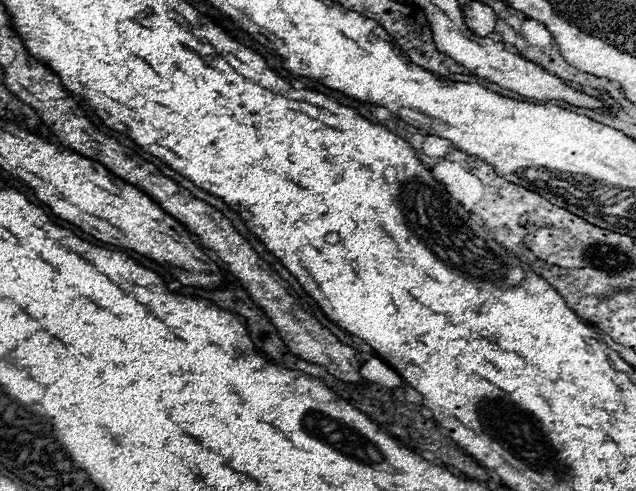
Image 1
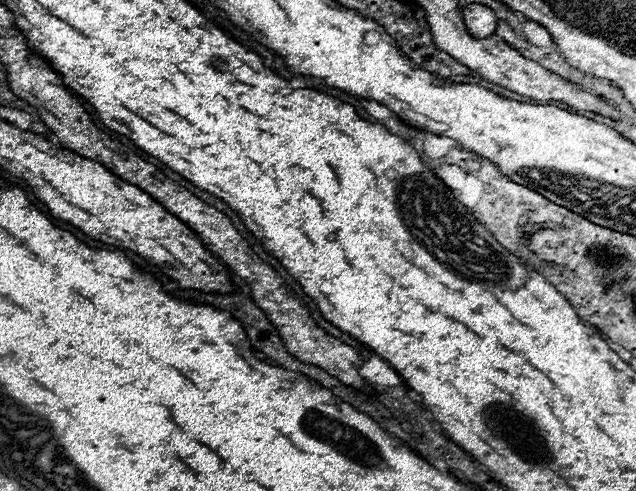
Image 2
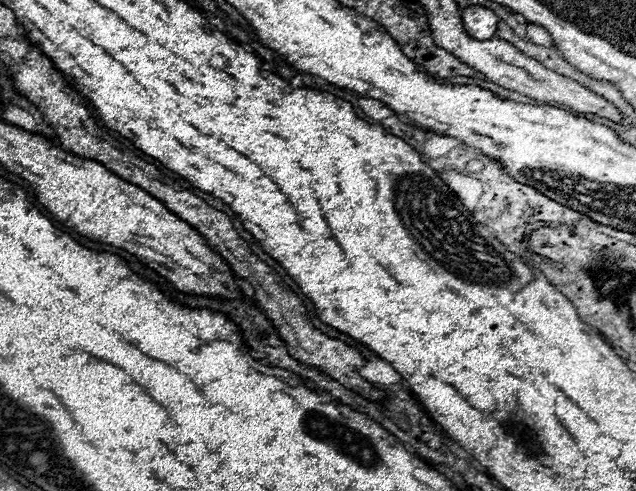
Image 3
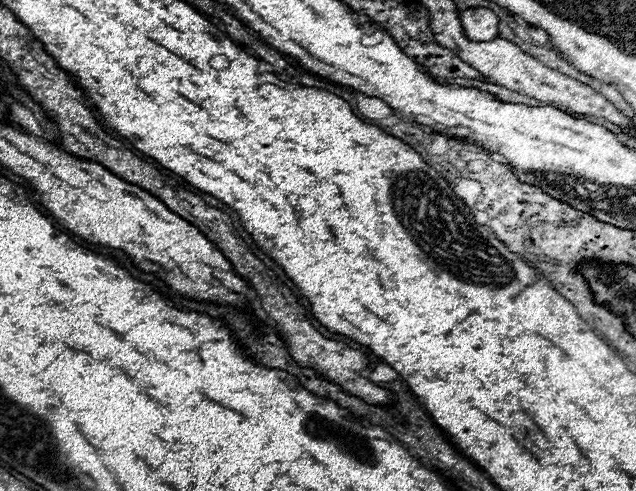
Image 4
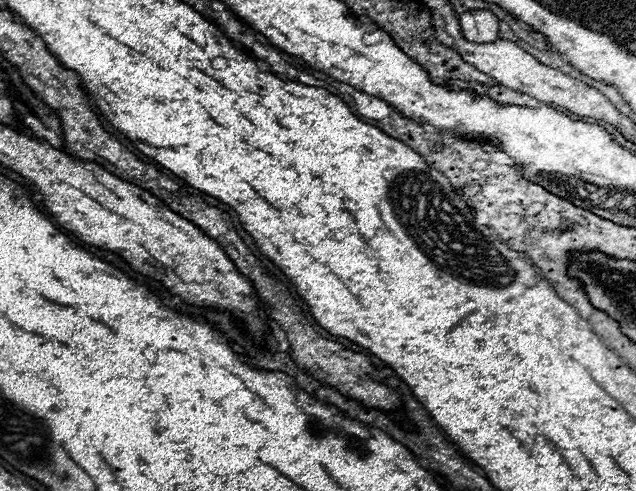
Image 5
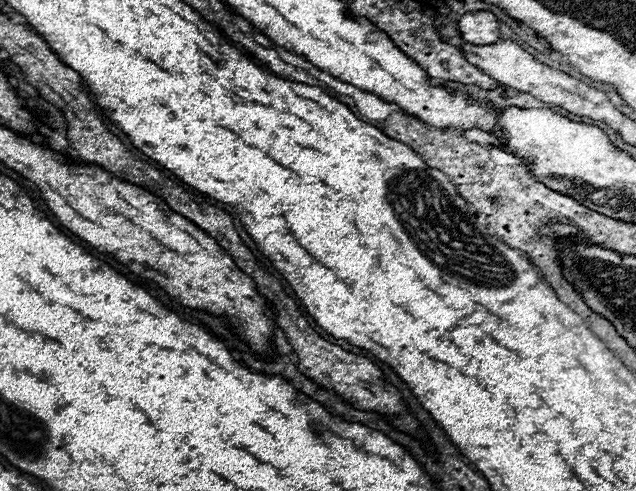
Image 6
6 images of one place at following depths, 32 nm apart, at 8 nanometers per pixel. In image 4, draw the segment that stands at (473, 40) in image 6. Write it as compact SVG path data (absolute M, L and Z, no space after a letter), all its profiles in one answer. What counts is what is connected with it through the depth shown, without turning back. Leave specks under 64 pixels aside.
M470 8L460 14L464 34L472 42L490 42L498 38L498 18L488 8Z

